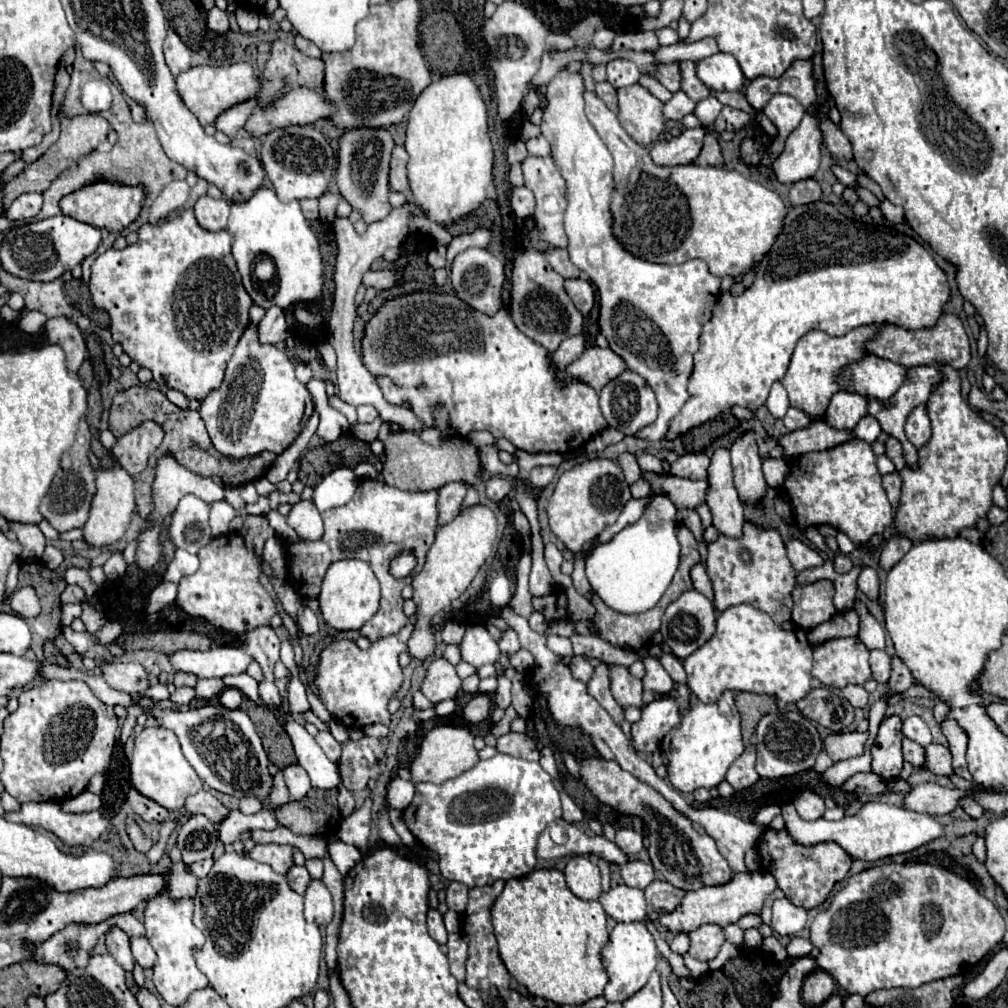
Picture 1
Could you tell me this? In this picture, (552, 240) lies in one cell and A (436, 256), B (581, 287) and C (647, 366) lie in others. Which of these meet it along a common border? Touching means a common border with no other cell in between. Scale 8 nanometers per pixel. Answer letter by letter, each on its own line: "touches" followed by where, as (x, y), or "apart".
A: apart
B: apart
C: touches (566, 198)

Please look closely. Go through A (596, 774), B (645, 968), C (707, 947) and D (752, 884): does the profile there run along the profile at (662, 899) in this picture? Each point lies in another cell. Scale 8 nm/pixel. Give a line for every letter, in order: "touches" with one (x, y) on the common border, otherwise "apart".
A: touches (671, 883)
B: apart
C: apart
D: touches (670, 911)

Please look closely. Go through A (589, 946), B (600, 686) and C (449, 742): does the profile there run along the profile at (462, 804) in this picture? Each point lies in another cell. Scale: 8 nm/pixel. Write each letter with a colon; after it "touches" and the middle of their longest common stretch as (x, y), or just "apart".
A: touches (522, 875)
B: apart
C: touches (447, 779)

